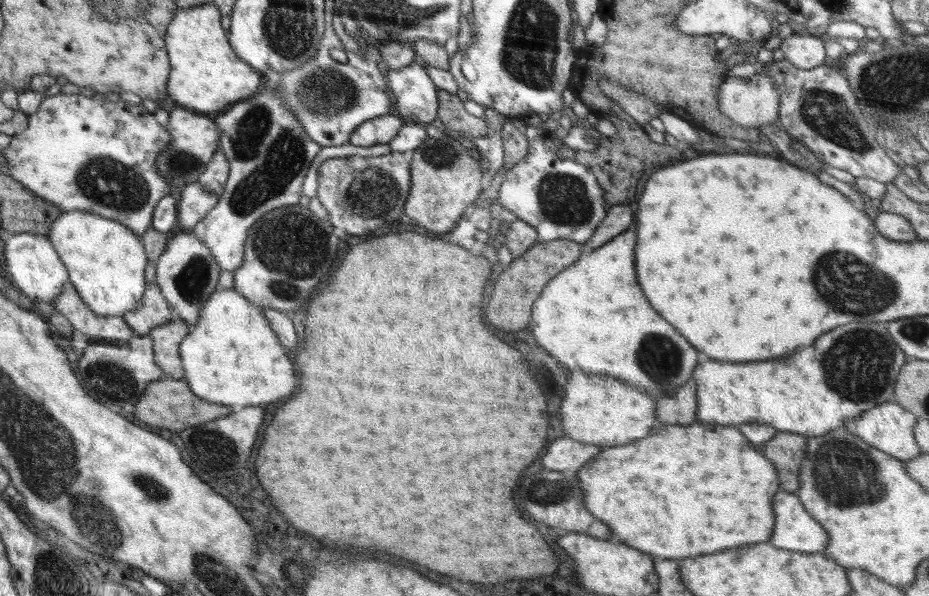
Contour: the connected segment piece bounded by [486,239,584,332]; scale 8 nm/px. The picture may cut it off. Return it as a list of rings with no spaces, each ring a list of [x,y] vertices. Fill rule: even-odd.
[[[556,239],[548,242],[536,243],[531,246],[520,258],[505,267],[494,284],[495,288],[490,296],[488,304],[488,320],[496,328],[502,328],[506,332],[522,330],[531,323],[530,316],[532,306],[538,300],[542,289],[554,276],[566,270],[584,254],[582,243],[568,239]]]

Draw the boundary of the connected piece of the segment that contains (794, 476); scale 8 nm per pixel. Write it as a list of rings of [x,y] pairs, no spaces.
[[[777,431],[762,452],[774,463],[782,490],[795,493],[800,486],[800,462],[804,460],[808,437],[791,432]]]

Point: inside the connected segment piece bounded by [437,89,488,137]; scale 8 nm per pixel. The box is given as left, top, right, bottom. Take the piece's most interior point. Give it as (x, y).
(451, 112)

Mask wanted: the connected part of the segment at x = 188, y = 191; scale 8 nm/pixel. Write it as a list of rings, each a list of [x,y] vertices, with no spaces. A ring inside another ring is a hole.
[[[197,179],[186,185],[178,195],[178,226],[188,231],[191,231],[219,202],[218,195],[212,191],[204,191]]]

